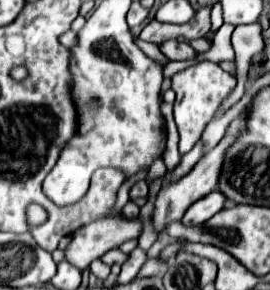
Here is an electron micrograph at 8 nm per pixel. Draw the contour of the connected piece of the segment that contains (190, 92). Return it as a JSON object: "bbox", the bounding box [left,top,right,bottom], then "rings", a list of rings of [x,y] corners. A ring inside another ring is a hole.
{"bbox":[171,61,237,153],"rings":[[[201,61],[181,73],[177,73],[173,77],[171,89],[177,93],[175,99],[175,123],[179,129],[179,153],[189,153],[193,149],[193,145],[201,139],[203,129],[207,127],[207,123],[213,119],[215,111],[219,109],[221,101],[235,89],[237,79],[233,75],[229,75],[227,71],[223,71],[217,63],[211,61]]]}

